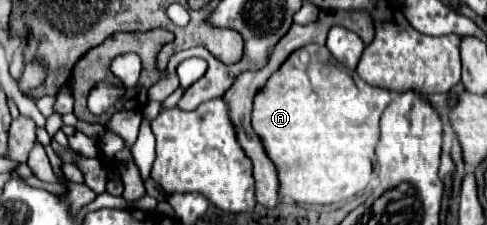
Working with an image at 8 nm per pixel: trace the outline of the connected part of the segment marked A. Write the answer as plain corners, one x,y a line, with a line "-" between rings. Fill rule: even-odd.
307,45
293,51
255,97
251,119
255,133
267,143
271,161
279,167
281,197
291,197
295,203
329,205
361,193
371,181
371,161
375,161
375,143
379,141
379,117
391,99
393,93
389,89
365,83
355,69
343,67
327,47

